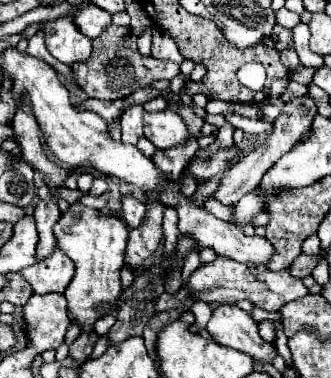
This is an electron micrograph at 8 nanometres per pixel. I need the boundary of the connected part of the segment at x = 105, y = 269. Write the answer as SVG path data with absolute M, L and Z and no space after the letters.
M76 200L54 224L54 236L56 236L58 248L76 266L76 274L64 292L66 300L68 300L68 316L74 318L74 322L78 322L82 326L82 330L90 332L94 322L102 316L100 312L94 310L94 304L114 302L114 300L118 300L118 296L122 292L120 268L124 266L124 248L128 242L128 226L112 214L102 214L100 210L86 208L80 200Z

